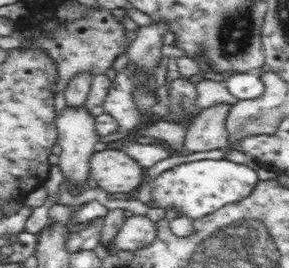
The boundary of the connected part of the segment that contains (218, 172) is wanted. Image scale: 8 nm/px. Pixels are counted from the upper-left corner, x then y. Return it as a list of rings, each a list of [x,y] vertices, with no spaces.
[[[203,159],[185,162],[161,172],[151,181],[151,204],[165,209],[179,211],[179,216],[197,220],[218,211],[222,206],[240,201],[255,188],[257,173],[245,164],[238,164],[228,159]]]

